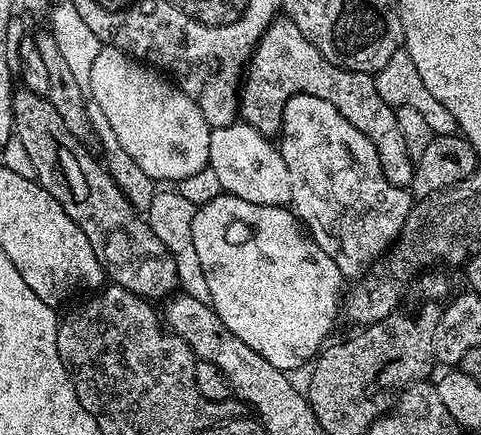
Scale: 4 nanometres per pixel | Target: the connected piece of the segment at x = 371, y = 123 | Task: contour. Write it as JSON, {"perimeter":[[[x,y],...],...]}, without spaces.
{"perimeter":[[[284,16],[273,19],[273,23],[265,29],[253,50],[253,57],[243,74],[243,81],[239,86],[239,114],[247,125],[252,126],[259,133],[266,136],[277,136],[281,133],[281,117],[287,100],[296,94],[319,96],[327,100],[327,104],[335,104],[337,111],[342,114],[379,152],[379,164],[383,164],[383,176],[392,186],[406,188],[413,185],[413,167],[415,160],[411,152],[407,152],[407,144],[399,132],[399,120],[394,107],[379,96],[373,83],[374,75],[344,70],[331,60],[327,60],[295,28],[292,20]]]}

